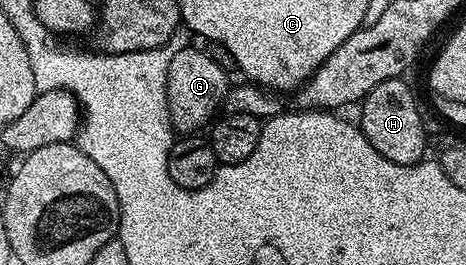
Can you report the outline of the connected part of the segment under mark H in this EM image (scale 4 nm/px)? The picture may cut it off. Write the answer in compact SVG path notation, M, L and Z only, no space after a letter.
M401 77L383 81L368 91L359 104L361 132L367 141L371 141L371 145L375 145L375 149L379 149L379 153L383 153L383 157L387 157L387 161L395 161L395 165L420 163L426 158L425 123L413 100L413 91L405 81Z

